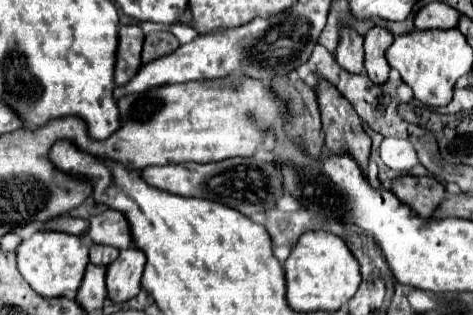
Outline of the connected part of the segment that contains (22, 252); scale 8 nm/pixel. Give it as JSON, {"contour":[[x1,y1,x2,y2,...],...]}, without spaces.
{"contour":[[39,230,31,238,23,240,17,248,17,266,29,286,43,298,67,298,73,296,83,280,89,264,89,246,79,236]]}

